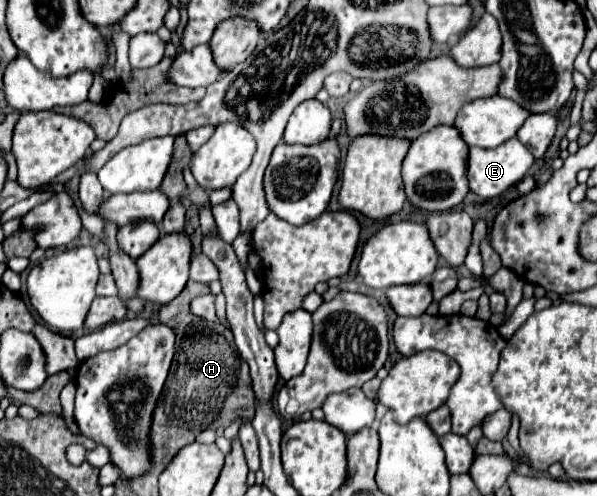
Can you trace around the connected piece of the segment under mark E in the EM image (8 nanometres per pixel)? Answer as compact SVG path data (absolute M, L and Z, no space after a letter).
M517 137L505 141L501 147L495 147L495 149L471 147L469 149L469 189L485 199L499 197L525 177L533 161L535 161L533 155L525 149L525 145Z

